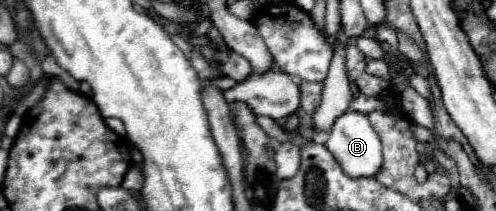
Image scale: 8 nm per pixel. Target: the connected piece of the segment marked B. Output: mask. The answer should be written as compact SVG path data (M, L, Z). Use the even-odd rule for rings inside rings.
M345 112L337 122L333 124L327 140L327 150L335 156L341 170L351 178L373 178L383 166L383 154L381 154L381 140L377 132L373 130L369 118L361 112Z

